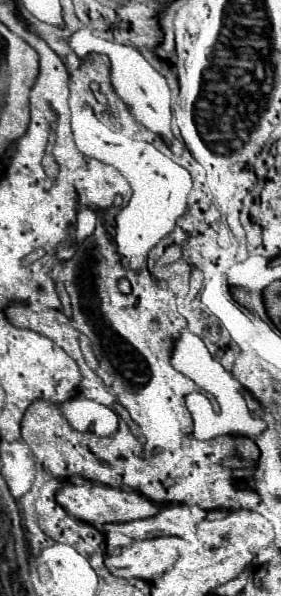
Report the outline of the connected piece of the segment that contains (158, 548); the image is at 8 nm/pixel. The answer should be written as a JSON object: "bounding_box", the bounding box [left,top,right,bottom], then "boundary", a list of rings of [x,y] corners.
{"bounding_box":[107,536,181,580],"boundary":[[[159,536],[149,540],[133,540],[119,554],[109,556],[107,566],[115,576],[151,580],[173,568],[179,558],[181,538]]]}

